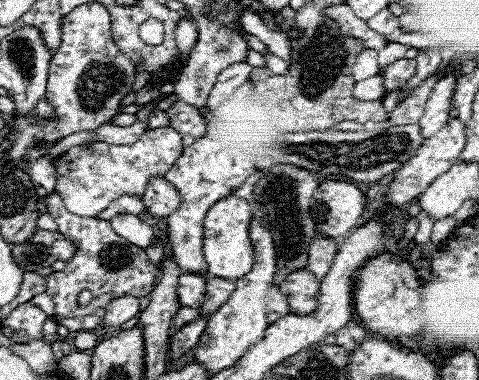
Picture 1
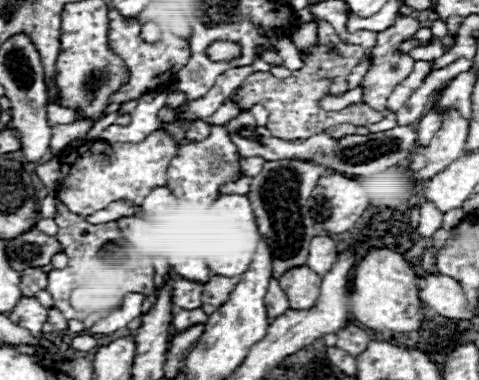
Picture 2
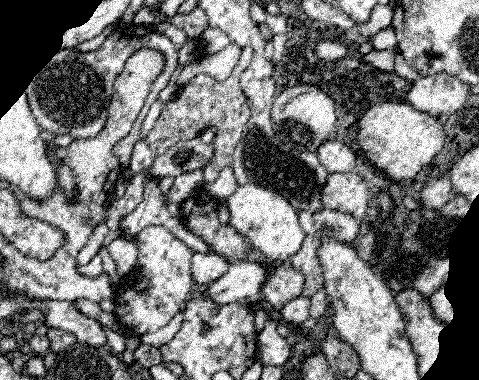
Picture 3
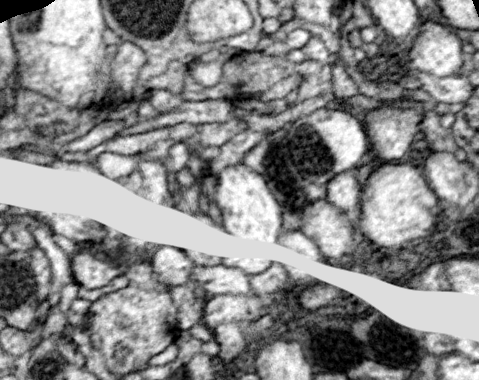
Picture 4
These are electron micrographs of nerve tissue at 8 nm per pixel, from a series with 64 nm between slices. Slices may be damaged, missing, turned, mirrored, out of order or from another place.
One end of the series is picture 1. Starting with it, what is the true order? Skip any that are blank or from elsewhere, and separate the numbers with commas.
1, 2, 3, 4

